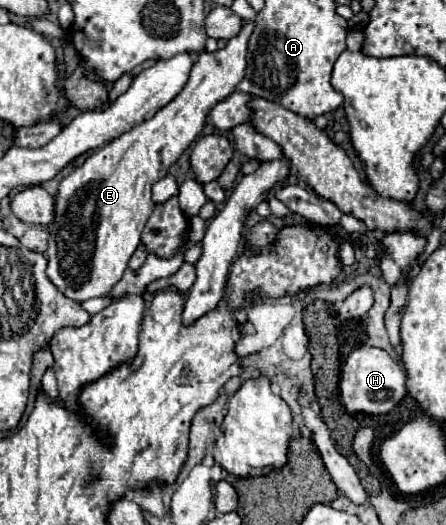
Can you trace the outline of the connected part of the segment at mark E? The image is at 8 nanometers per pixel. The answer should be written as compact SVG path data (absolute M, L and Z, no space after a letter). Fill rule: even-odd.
M243 20L241 34L237 38L231 38L225 48L217 50L215 54L205 52L197 58L189 82L167 106L163 106L151 120L145 120L143 124L121 134L119 138L105 144L103 148L95 150L81 168L71 172L59 184L55 220L47 228L49 230L47 278L57 286L57 290L65 298L71 298L77 304L81 304L89 298L109 296L113 286L123 278L127 264L141 242L141 232L145 228L145 222L155 208L155 204L151 202L151 186L157 180L161 180L167 174L169 166L183 154L183 150L193 140L199 138L211 108L235 92L235 86L245 74L245 54L247 54L247 40L251 30L253 30L253 22Z

